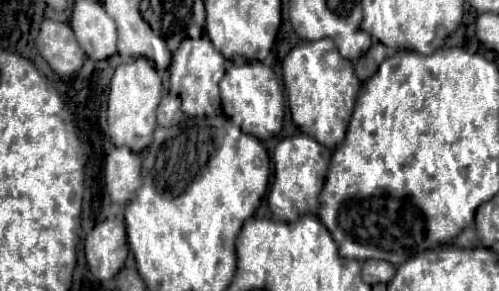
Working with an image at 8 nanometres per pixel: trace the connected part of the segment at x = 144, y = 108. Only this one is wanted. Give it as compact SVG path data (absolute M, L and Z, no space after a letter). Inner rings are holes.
M136 59L132 63L122 63L114 71L108 95L108 127L110 139L116 147L130 147L140 153L152 143L152 133L156 129L156 107L162 97L162 79L158 77L154 65L148 59Z

